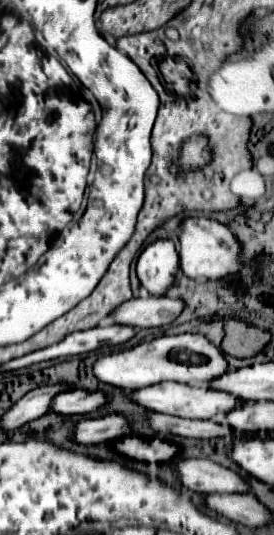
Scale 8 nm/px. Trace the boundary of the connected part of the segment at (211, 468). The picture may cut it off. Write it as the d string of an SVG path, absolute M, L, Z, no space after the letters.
M209 459L177 461L181 485L199 493L251 493L247 481L235 471L221 467Z

